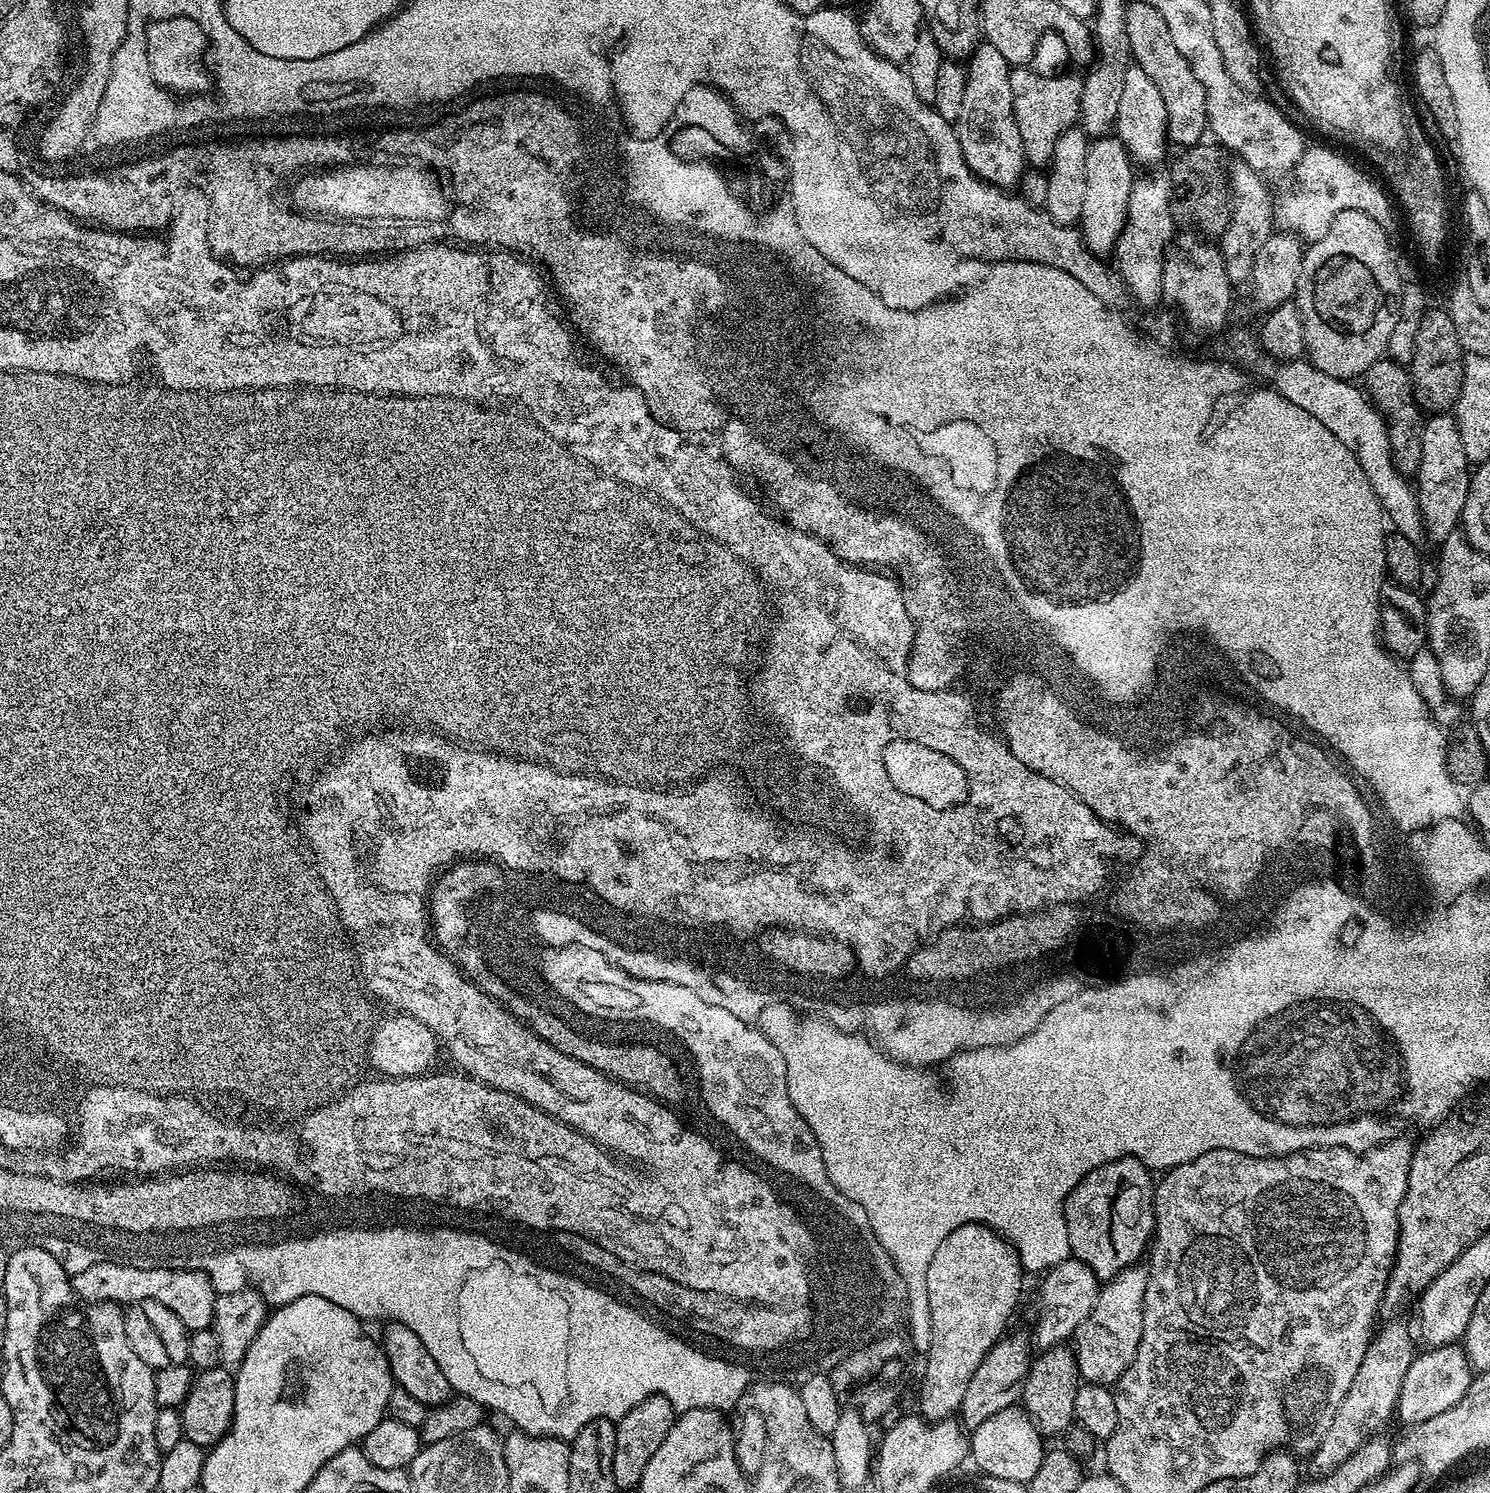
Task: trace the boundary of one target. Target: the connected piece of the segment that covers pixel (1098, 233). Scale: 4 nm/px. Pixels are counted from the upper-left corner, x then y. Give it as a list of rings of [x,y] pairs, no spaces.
[[[1105,134],[1091,141],[1086,154],[1086,190],[1082,201],[1082,214],[1078,231],[1084,247],[1096,256],[1111,257],[1116,251],[1116,240],[1122,234],[1122,226],[1128,217],[1130,190],[1134,179],[1133,161],[1128,157],[1124,144],[1115,134]]]

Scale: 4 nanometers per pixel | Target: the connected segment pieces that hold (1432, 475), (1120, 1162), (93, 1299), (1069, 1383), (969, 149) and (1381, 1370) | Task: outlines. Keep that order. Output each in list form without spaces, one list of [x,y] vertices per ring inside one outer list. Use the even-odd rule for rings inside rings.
[[[1447,413],[1431,415],[1424,423],[1422,457],[1419,459],[1419,470],[1414,474],[1420,517],[1429,541],[1432,539],[1442,542],[1450,533],[1460,528],[1469,479],[1470,461],[1462,450],[1455,417]]]
[[[1132,1156],[1126,1158],[1118,1158],[1114,1162],[1106,1162],[1102,1166],[1098,1166],[1094,1170],[1087,1172],[1078,1182],[1078,1186],[1072,1188],[1072,1192],[1064,1200],[1064,1229],[1068,1235],[1068,1251],[1075,1259],[1083,1262],[1090,1271],[1096,1276],[1097,1281],[1107,1282],[1113,1280],[1122,1270],[1133,1267],[1137,1263],[1136,1260],[1140,1255],[1145,1255],[1146,1249],[1149,1247],[1150,1241],[1154,1235],[1156,1226],[1156,1213],[1154,1211],[1154,1176],[1145,1164],[1140,1160],[1135,1160]]]
[[[95,1263],[71,1277],[77,1296],[88,1303],[117,1303],[121,1306],[138,1301],[161,1302],[176,1314],[188,1331],[202,1331],[213,1325],[218,1294],[208,1275],[200,1269],[142,1268],[128,1264]]]
[[[1068,1346],[1045,1348],[1039,1353],[1040,1357],[1031,1361],[1028,1374],[1024,1378],[1022,1407],[1036,1427],[1041,1437],[1064,1434],[1074,1424],[1075,1394],[1081,1386],[1080,1371],[1076,1365],[1076,1352]]]
[[[987,42],[981,43],[967,61],[962,110],[958,110],[954,127],[960,153],[972,173],[996,188],[1015,189],[1015,184],[1026,169],[1026,161],[1022,136],[1018,134],[1018,122],[1014,118],[1010,65],[1001,51]]]
[[[1392,1320],[1382,1328],[1373,1335],[1368,1344],[1362,1366],[1358,1366],[1358,1374],[1354,1374],[1354,1382],[1350,1382],[1346,1398],[1342,1398],[1337,1412],[1334,1413],[1330,1430],[1326,1430],[1326,1438],[1322,1438],[1319,1448],[1310,1457],[1312,1468],[1316,1471],[1313,1473],[1333,1472],[1342,1462],[1346,1462],[1346,1458],[1350,1458],[1350,1454],[1354,1454],[1354,1450],[1358,1450],[1367,1440],[1377,1435],[1388,1418],[1390,1420],[1393,1417],[1402,1378],[1406,1378],[1406,1370],[1410,1370],[1414,1355],[1414,1332],[1400,1320]]]

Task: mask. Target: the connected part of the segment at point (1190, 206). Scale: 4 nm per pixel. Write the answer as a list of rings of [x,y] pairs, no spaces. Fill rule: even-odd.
[[[1201,142],[1181,151],[1168,170],[1171,214],[1175,223],[1194,227],[1207,237],[1218,238],[1228,225],[1231,207],[1224,166],[1220,164],[1221,149],[1208,143]]]

